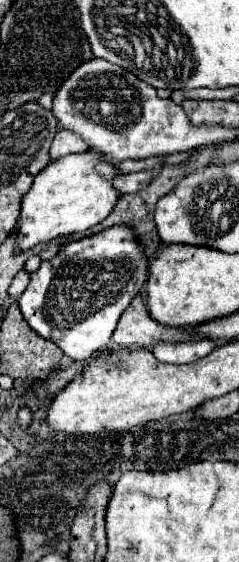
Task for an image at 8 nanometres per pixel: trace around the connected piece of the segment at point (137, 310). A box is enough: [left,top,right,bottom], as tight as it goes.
[113,296,202,348]

